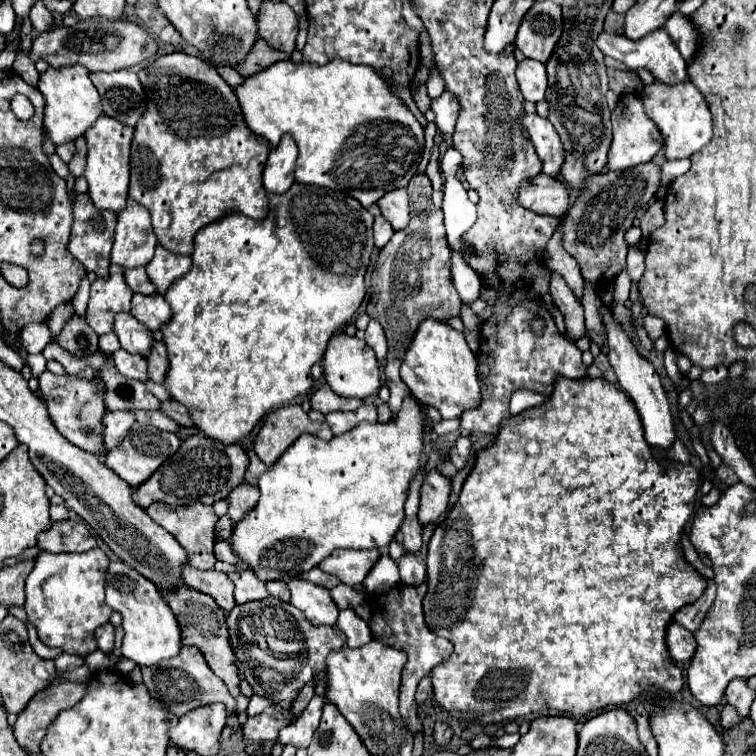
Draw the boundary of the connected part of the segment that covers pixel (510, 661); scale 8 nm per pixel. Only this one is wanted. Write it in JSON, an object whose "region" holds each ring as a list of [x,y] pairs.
{"region":[[[559,375],[549,401],[505,419],[499,427],[497,441],[493,447],[487,447],[477,455],[475,467],[461,489],[459,501],[453,505],[429,541],[429,589],[423,601],[425,619],[435,635],[453,641],[455,645],[451,657],[431,671],[437,703],[447,711],[475,713],[483,725],[489,725],[539,713],[545,707],[579,717],[595,709],[627,705],[649,685],[677,693],[683,685],[683,673],[677,669],[667,651],[665,633],[673,621],[673,615],[683,605],[699,599],[707,589],[707,579],[695,571],[691,563],[687,563],[683,553],[679,553],[681,533],[695,505],[699,477],[699,469],[693,465],[661,465],[661,461],[653,457],[653,447],[645,441],[635,403],[621,387],[609,383],[607,379],[567,379]]]}

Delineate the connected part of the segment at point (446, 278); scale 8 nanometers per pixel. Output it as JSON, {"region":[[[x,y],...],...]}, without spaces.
{"region":[[[417,173],[407,185],[411,221],[405,229],[395,231],[389,243],[379,251],[377,265],[371,273],[371,301],[367,313],[377,319],[387,335],[387,365],[385,365],[385,385],[391,391],[389,407],[393,413],[399,411],[403,397],[409,395],[407,385],[399,377],[399,365],[403,355],[413,341],[419,323],[427,317],[447,321],[459,317],[461,297],[451,281],[451,247],[447,243],[443,211],[431,201],[431,181],[427,173]]]}

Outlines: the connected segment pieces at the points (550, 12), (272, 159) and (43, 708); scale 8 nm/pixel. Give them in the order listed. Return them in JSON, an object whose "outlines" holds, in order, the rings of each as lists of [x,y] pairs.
{"outlines":[[[[535,1],[535,5],[527,11],[521,21],[517,33],[517,49],[525,53],[525,57],[547,63],[551,51],[563,33],[563,17],[561,7],[551,1]]],[[[283,135],[279,145],[271,149],[263,171],[263,185],[269,193],[285,193],[295,181],[297,145],[291,135]]],[[[55,681],[43,691],[39,691],[19,713],[17,723],[13,727],[17,743],[27,753],[39,753],[39,745],[47,733],[49,723],[65,709],[73,707],[83,699],[87,693],[87,683],[75,683],[75,681]]]]}

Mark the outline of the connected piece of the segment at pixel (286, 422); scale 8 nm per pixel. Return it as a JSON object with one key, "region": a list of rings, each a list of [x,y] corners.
{"region":[[[291,403],[285,407],[279,407],[277,411],[269,413],[265,419],[265,425],[261,427],[257,439],[255,439],[255,453],[265,465],[273,465],[283,451],[299,439],[299,435],[311,433],[325,441],[333,437],[327,423],[315,423],[307,417],[307,413],[301,409],[301,405]]]}

